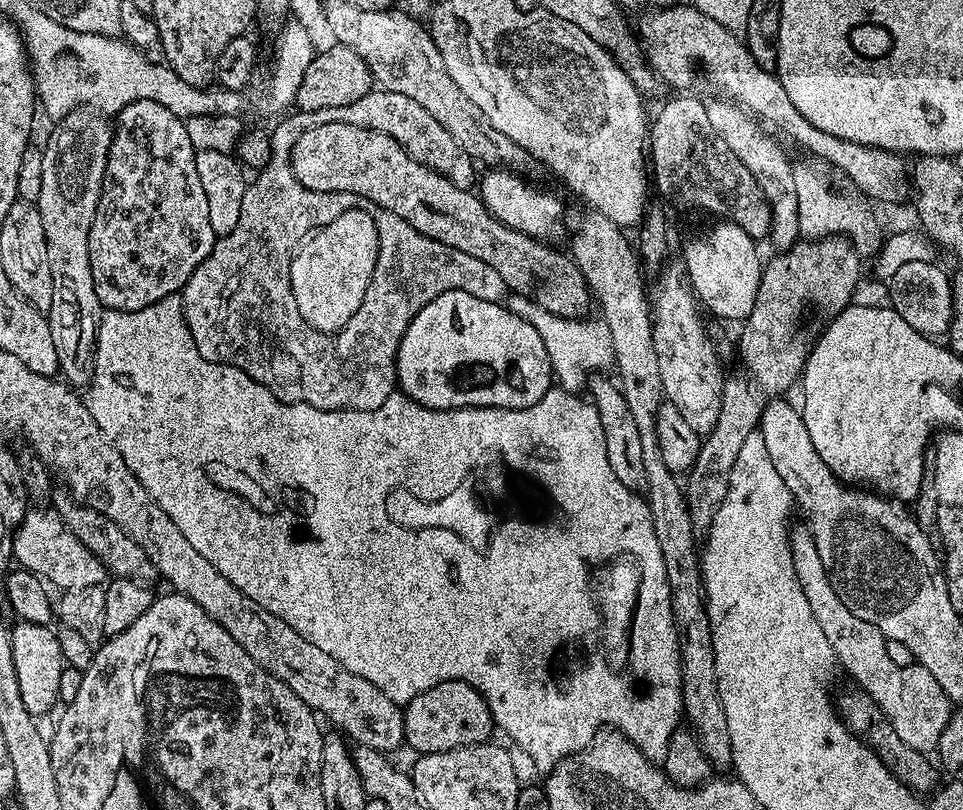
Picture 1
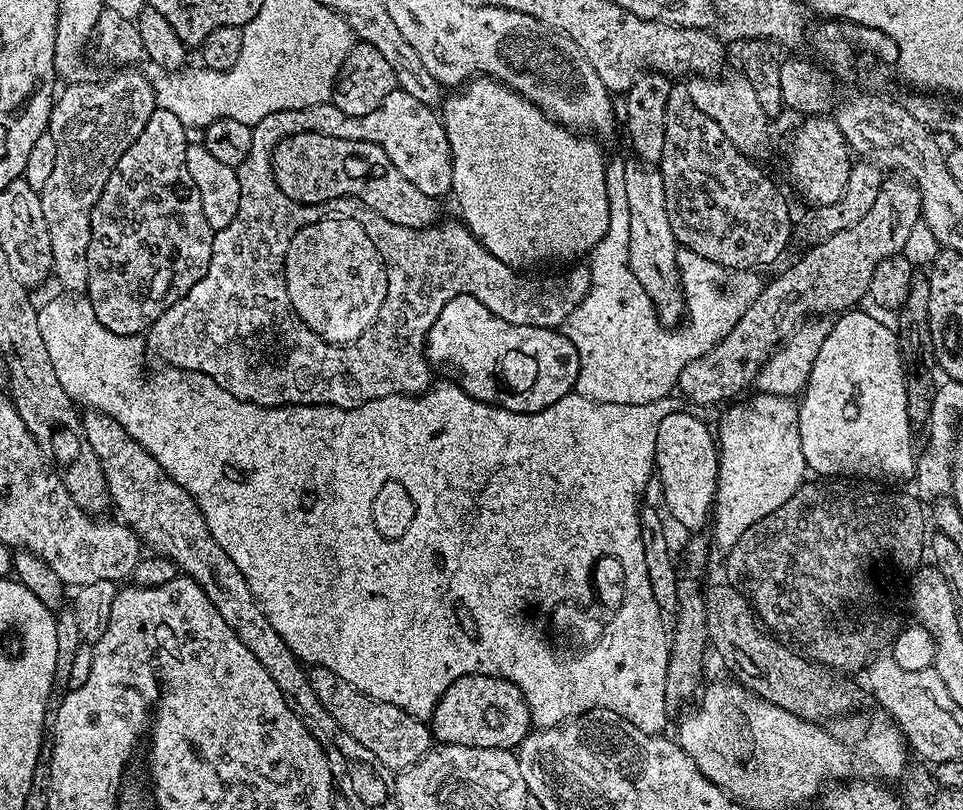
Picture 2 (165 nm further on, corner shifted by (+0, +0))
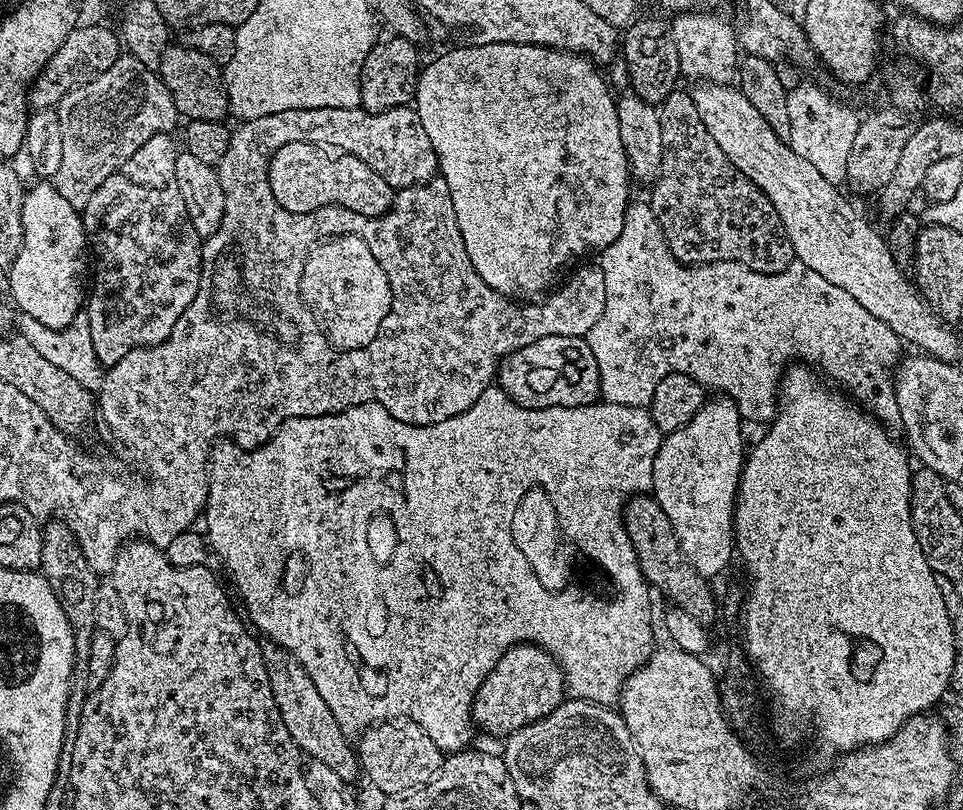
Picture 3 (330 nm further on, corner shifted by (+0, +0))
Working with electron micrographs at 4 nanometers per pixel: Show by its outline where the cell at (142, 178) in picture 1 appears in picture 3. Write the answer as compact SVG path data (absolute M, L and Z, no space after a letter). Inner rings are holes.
M167 132L154 134L150 142L143 144L138 150L134 150L132 157L126 161L122 167L118 168L94 194L90 194L90 202L82 210L82 219L84 221L84 234L87 243L90 245L90 252L96 255L96 289L91 289L90 295L86 300L86 315L88 325L90 326L90 342L94 342L94 354L102 366L111 366L122 362L126 354L135 348L146 348L153 344L160 344L174 330L178 318L194 302L194 294L198 294L200 285L200 250L202 247L202 238L194 230L190 218L186 214L186 202L182 202L182 190L178 190L178 178L174 178L174 162L178 151L178 144L172 141L173 137Z

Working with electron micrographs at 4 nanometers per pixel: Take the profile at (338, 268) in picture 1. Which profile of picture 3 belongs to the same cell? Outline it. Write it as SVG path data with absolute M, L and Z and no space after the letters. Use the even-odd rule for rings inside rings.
M357 234L329 237L313 245L304 260L300 279L300 296L307 306L318 312L329 343L342 350L364 348L372 342L377 336L382 319L392 308L392 291L385 271L378 264L378 260L365 240Z

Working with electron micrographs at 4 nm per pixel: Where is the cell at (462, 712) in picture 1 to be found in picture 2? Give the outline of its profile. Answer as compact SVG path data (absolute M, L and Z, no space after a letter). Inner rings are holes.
M463 676L458 678L442 694L436 704L436 710L430 720L430 728L435 739L440 742L451 742L454 746L474 746L475 748L515 749L525 735L533 731L532 715L526 698L514 682L503 680L500 676Z

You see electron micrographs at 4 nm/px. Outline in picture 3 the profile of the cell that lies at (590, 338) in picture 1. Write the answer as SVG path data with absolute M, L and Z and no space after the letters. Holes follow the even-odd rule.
M644 202L644 204L629 203L622 222L622 234L618 234L618 238L614 238L614 242L610 246L606 246L599 256L600 269L602 274L606 274L606 310L602 310L602 318L598 318L598 322L594 322L586 339L594 354L594 362L598 362L600 394L607 403L648 408L654 398L654 389L658 386L658 382L662 382L662 378L666 378L666 374L671 372L684 372L690 378L703 384L705 389L717 388L715 390L717 393L729 396L738 405L740 415L745 421L771 422L775 420L778 411L780 381L784 379L785 371L789 365L797 360L819 369L829 381L839 385L851 399L855 400L865 411L872 413L881 424L892 430L901 427L894 383L894 369L902 356L900 336L894 334L894 330L890 330L890 326L886 326L886 322L878 322L878 318L874 318L874 314L870 314L870 310L866 310L866 306L861 306L855 298L846 294L846 290L842 290L842 286L834 286L834 282L826 282L826 278L822 278L822 274L818 274L815 270L810 270L810 266L793 262L786 270L776 272L771 276L765 272L756 272L753 268L747 268L746 265L733 260L719 260L713 264L695 266L682 264L677 260L676 255L668 249L668 240L664 236L662 226L658 226L658 218L654 214L651 203L648 202Z

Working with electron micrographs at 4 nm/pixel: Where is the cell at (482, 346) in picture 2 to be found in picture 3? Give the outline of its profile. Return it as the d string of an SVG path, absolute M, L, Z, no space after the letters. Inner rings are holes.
M547 336L511 352L500 361L498 384L513 402L523 408L577 408L595 404L601 399L598 362L594 362L594 354L583 336Z

